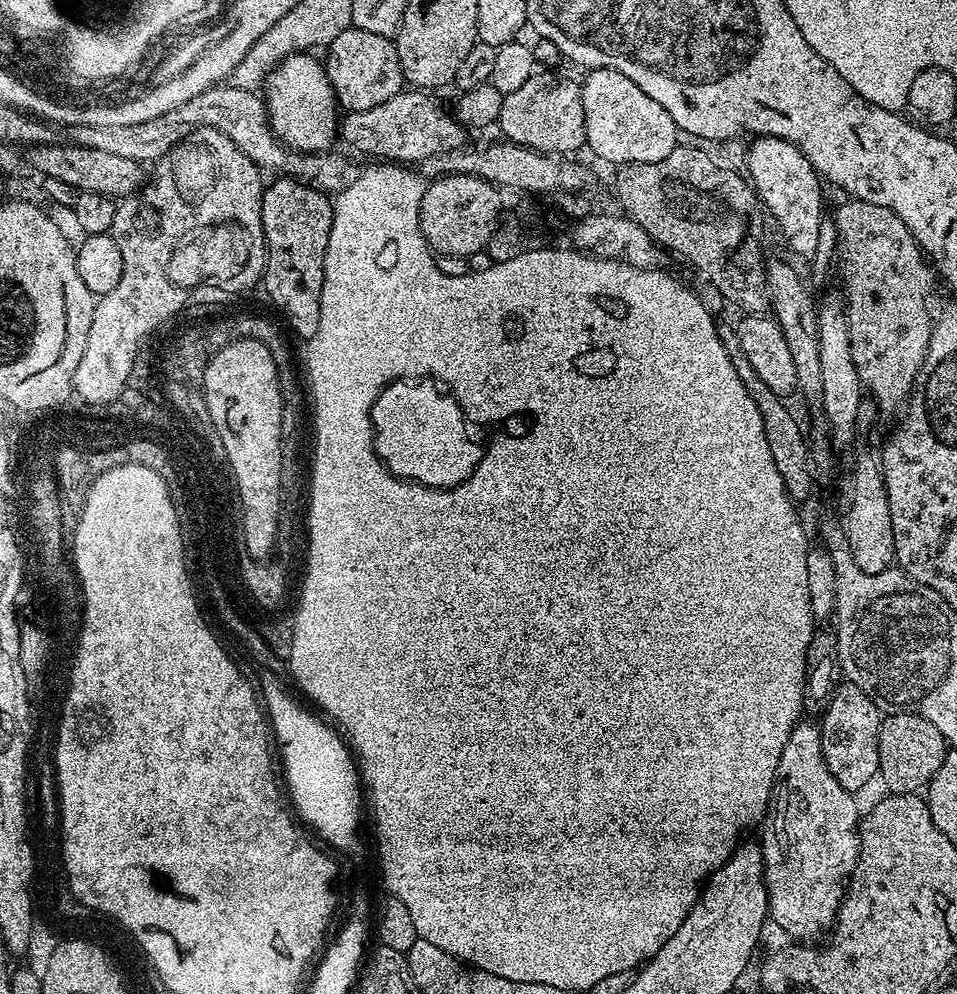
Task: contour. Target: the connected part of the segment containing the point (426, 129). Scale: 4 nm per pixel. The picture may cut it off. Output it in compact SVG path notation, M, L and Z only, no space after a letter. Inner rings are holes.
M401 90L398 94L394 94L394 98L382 102L382 106L373 106L371 110L347 113L338 128L339 139L341 141L344 139L354 151L361 152L364 156L372 156L368 158L375 158L380 162L399 162L404 166L416 166L420 161L430 158L434 154L442 154L455 148L465 147L465 125L461 124L449 109L448 113L438 101L431 100L428 96L431 95L424 90Z

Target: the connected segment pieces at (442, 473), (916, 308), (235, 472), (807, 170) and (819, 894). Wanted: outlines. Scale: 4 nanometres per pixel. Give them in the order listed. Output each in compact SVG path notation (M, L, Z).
M398 380L381 390L372 407L372 431L376 452L388 471L428 488L453 488L469 480L486 447L483 431L470 426L456 399L432 382Z
M848 198L845 201L834 214L834 221L838 233L838 272L840 268L840 280L844 283L842 300L846 305L850 330L850 354L861 385L876 395L872 396L877 405L883 406L891 400L903 401L911 393L920 367L924 365L934 323L924 295L932 288L934 272L898 214L886 206L874 206L865 200Z
M231 340L224 348L220 348L212 355L212 361L208 363L208 369L204 371L204 407L203 411L210 415L213 426L211 431L214 436L221 440L225 448L225 458L232 476L236 480L237 493L244 494L244 512L246 519L244 524L248 532L248 548L252 548L252 556L264 556L268 548L272 548L272 539L276 533L276 476L280 476L280 396L276 396L276 386L280 383L280 373L276 371L276 363L271 350L264 343L257 340Z
M757 136L751 142L746 176L755 188L761 205L769 217L772 215L776 219L785 242L798 255L815 257L819 224L826 218L824 196L820 193L821 177L816 175L810 161L781 136Z
M801 722L794 726L790 738L786 738L786 746L782 749L782 758L778 758L778 770L774 774L774 786L772 787L772 797L768 800L768 812L764 815L762 829L764 833L758 837L760 852L764 856L764 885L768 888L768 916L796 942L816 942L820 935L831 933L836 915L840 909L840 904L844 901L846 885L856 868L856 859L860 856L860 838L858 835L858 825L862 819L861 809L856 809L857 797L853 793L846 791L838 784L830 769L826 764L826 758L823 757L822 742L820 741L820 729L814 723L807 724Z

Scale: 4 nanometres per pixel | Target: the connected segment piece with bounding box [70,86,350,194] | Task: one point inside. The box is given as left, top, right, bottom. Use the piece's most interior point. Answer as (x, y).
(239, 112)

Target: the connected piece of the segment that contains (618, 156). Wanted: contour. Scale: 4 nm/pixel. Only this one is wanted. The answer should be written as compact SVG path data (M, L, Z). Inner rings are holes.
M593 68L587 75L580 84L580 97L584 111L584 139L587 147L592 147L594 155L609 160L612 166L619 166L630 162L662 162L670 150L677 148L678 129L674 118L670 118L670 114L666 114L666 110L662 110L662 106L658 106L658 102L654 102L646 90L613 68Z

